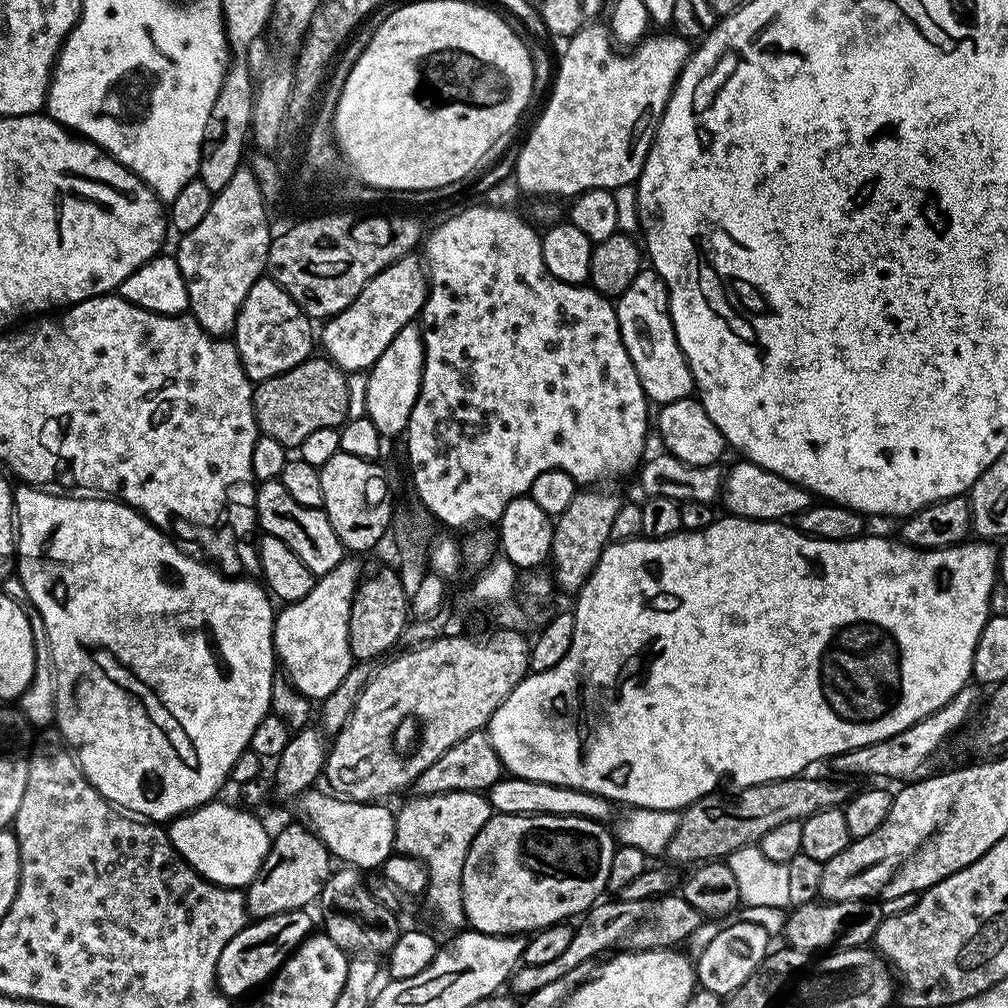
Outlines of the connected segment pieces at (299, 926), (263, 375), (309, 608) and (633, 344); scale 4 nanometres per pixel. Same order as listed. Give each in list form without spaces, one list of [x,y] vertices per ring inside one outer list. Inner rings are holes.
[[[295,908],[282,914],[262,916],[243,925],[218,954],[216,985],[220,993],[229,998],[255,993],[276,975],[288,957],[300,947],[300,943],[313,935],[311,911]],[[260,984],[260,985],[259,985]],[[257,987],[257,988],[256,988]],[[256,988],[256,989],[255,989]]]
[[[261,278],[250,287],[237,314],[234,331],[236,352],[248,379],[259,382],[274,378],[313,355],[313,321],[295,304],[294,299],[278,284],[269,278]]]
[[[346,558],[334,570],[330,570],[326,575],[319,577],[316,585],[302,598],[293,604],[284,604],[275,613],[272,625],[272,645],[276,648],[276,658],[283,675],[288,677],[290,683],[307,696],[313,702],[325,700],[342,683],[342,678],[351,670],[354,663],[350,642],[348,641],[348,627],[350,626],[350,606],[356,593],[356,588],[360,585],[362,571],[356,558]]]
[[[641,270],[615,305],[622,342],[634,362],[645,396],[656,406],[689,399],[694,392],[692,371],[678,346],[672,318],[666,311],[668,289],[660,275],[654,270]]]

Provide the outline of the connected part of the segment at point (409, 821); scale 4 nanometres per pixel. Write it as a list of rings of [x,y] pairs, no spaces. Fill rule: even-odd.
[[[451,792],[450,794],[434,794],[433,796],[413,795],[412,800],[405,802],[401,808],[395,809],[396,814],[396,847],[395,851],[401,856],[409,856],[419,860],[428,872],[428,891],[426,901],[428,908],[452,930],[465,927],[464,903],[462,902],[462,866],[466,866],[468,848],[474,838],[486,826],[486,822],[494,815],[492,803],[483,792]]]

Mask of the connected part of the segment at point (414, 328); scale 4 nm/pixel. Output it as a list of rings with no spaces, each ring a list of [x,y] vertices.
[[[413,322],[402,326],[398,334],[394,334],[394,342],[382,350],[378,362],[367,369],[366,402],[364,412],[378,426],[380,435],[391,438],[407,433],[410,422],[410,410],[414,410],[414,402],[418,402],[418,394],[422,386],[424,373],[424,334],[419,323]]]

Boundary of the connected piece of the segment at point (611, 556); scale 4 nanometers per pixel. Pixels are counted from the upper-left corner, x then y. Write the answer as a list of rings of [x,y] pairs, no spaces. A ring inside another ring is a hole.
[[[729,515],[727,518],[717,519],[716,523],[710,525],[706,530],[694,530],[685,532],[683,530],[674,536],[667,536],[661,540],[651,538],[637,538],[635,540],[621,540],[609,543],[604,549],[604,553],[598,558],[590,578],[580,587],[579,592],[575,593],[576,608],[572,612],[574,618],[574,642],[570,642],[570,650],[566,650],[566,658],[558,662],[550,670],[532,672],[525,676],[514,690],[494,710],[494,714],[488,719],[486,731],[498,758],[504,763],[504,770],[508,776],[517,776],[527,780],[537,780],[538,782],[550,782],[554,786],[563,788],[573,788],[589,792],[595,796],[605,796],[607,800],[615,802],[617,805],[628,804],[633,809],[637,808],[656,808],[659,812],[670,812],[673,810],[683,810],[695,800],[701,800],[703,796],[711,796],[717,791],[716,788],[723,782],[724,776],[728,780],[736,783],[737,789],[749,788],[755,784],[765,784],[771,780],[788,780],[792,776],[799,776],[809,771],[815,760],[827,761],[829,758],[849,752],[862,746],[870,746],[874,742],[882,742],[910,726],[916,720],[921,720],[924,716],[930,715],[934,710],[946,706],[950,698],[954,698],[969,683],[972,676],[972,659],[974,650],[978,646],[978,638],[986,626],[990,615],[990,605],[992,593],[998,587],[998,552],[991,543],[988,542],[961,542],[952,547],[924,549],[912,547],[907,543],[894,538],[888,541],[884,536],[865,535],[858,540],[816,540],[813,536],[806,536],[799,528],[789,526],[784,522],[769,522],[767,520],[745,520],[741,517]]]

